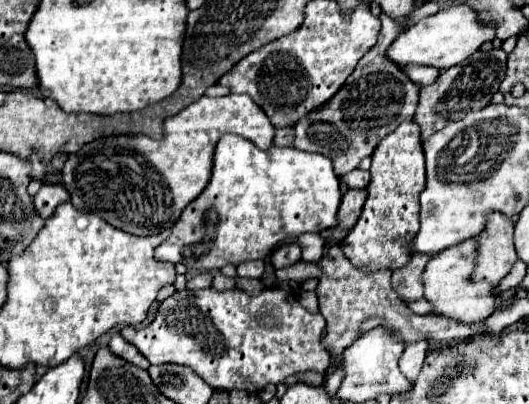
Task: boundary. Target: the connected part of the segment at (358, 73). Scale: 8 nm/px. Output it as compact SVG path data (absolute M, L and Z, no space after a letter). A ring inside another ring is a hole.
M379 16L383 22L377 44L361 58L355 72L347 78L345 86L321 108L309 112L301 122L295 124L295 148L305 152L319 152L333 160L333 170L337 176L343 176L355 166L373 154L379 140L393 132L401 122L411 120L417 108L419 86L413 86L405 78L395 62L387 58L387 48L393 38L397 38L399 26L387 16Z

